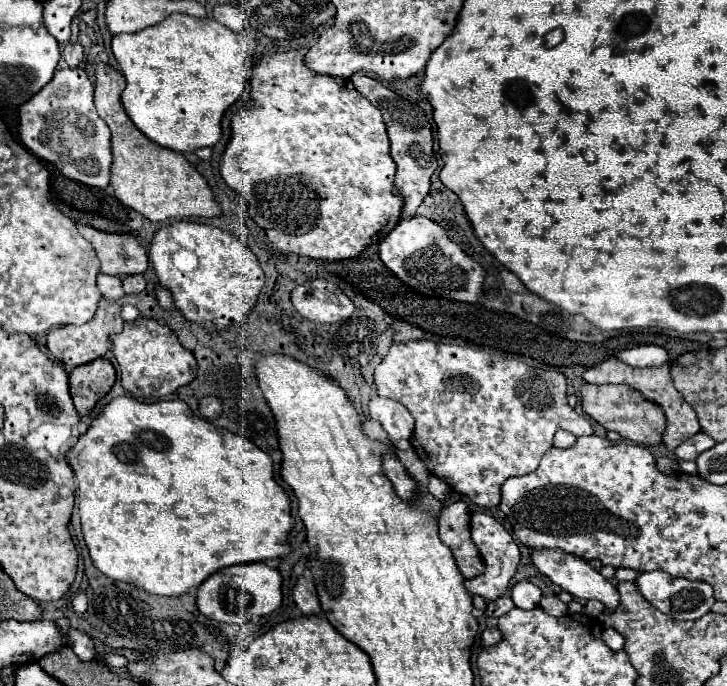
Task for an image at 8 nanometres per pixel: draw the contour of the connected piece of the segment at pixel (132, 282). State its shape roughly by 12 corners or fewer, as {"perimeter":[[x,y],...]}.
{"perimeter":[[141,274],[125,276],[123,288],[127,294],[145,290],[145,278]]}

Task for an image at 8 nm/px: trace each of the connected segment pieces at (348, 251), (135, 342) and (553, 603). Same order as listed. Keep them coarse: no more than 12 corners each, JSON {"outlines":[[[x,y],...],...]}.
{"outlines":[[[267,54],[221,176],[277,250],[351,260],[401,218],[381,112]],[[151,318],[111,336],[133,398],[189,384],[197,360]],[[543,596],[539,606],[561,618],[567,614],[567,604],[557,596]]]}

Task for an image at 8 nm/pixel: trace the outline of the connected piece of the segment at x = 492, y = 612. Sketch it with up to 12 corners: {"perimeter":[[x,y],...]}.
{"perimeter":[[509,596],[489,602],[485,612],[491,618],[505,616],[513,606]]}

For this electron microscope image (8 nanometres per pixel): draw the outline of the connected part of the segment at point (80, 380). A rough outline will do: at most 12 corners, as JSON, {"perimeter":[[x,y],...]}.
{"perimeter":[[103,358],[73,368],[69,390],[77,412],[89,416],[115,384]]}

